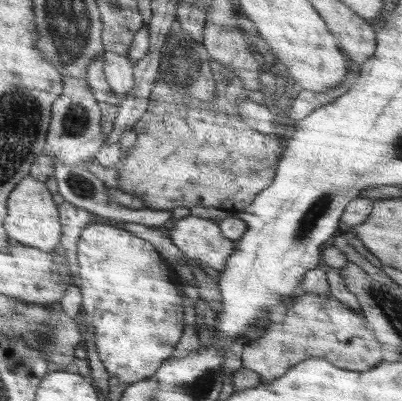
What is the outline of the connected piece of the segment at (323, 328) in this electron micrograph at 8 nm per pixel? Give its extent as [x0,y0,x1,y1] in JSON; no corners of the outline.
[238,292,383,382]

